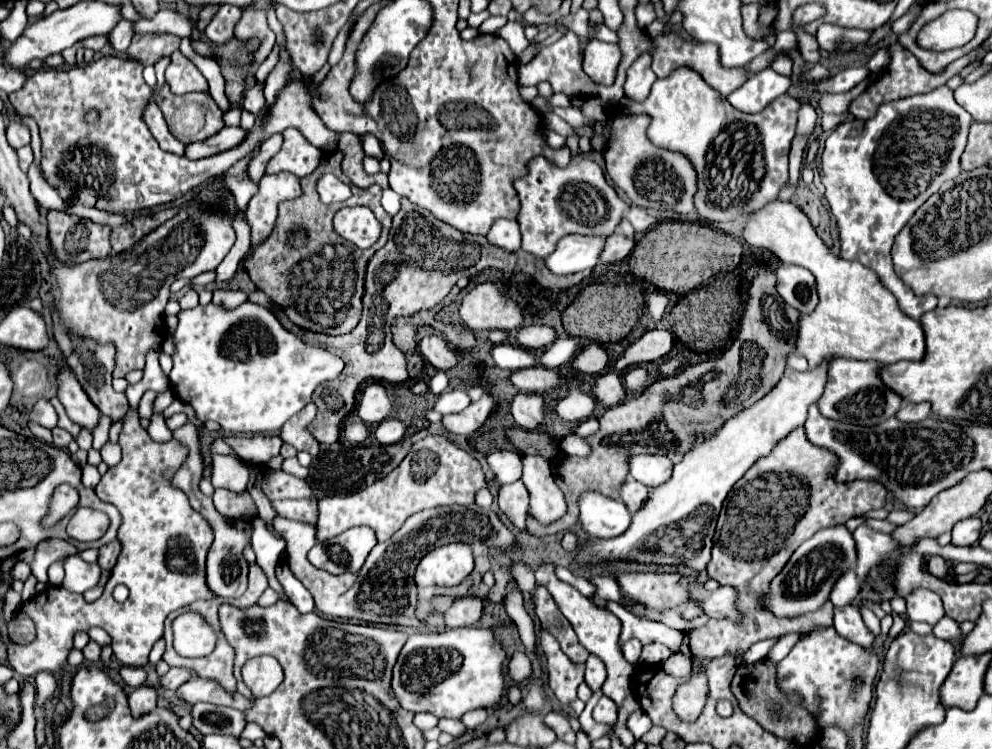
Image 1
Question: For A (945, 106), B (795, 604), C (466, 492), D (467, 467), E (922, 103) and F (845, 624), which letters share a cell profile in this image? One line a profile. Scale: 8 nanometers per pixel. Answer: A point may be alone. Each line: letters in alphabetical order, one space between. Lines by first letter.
A E
B
C D
F

